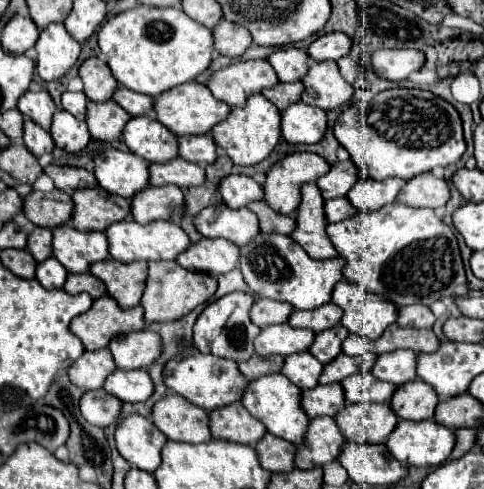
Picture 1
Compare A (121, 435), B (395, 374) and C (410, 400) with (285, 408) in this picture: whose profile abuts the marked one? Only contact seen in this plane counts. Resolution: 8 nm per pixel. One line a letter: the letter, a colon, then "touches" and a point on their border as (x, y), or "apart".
A: apart
B: apart
C: apart

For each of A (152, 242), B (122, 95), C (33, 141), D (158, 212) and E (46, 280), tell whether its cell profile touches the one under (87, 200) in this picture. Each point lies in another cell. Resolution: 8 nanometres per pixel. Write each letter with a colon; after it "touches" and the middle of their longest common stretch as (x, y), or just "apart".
A: touches (116, 221)
B: apart
C: apart
D: touches (130, 207)
E: apart

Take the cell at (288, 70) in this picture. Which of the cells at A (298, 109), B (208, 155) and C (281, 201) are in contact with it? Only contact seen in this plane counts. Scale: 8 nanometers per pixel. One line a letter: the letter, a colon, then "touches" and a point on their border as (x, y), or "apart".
A: apart
B: apart
C: apart

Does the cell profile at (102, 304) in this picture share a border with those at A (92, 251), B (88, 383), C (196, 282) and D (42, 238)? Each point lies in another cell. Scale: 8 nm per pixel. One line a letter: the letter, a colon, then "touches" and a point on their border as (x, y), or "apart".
A: apart
B: touches (96, 349)
C: touches (143, 315)
D: apart

